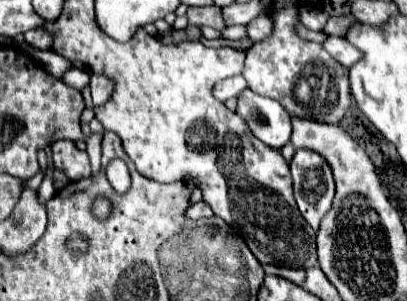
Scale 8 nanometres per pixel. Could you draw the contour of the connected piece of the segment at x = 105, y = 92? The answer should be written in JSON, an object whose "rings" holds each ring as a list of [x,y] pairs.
{"rings":[[[91,74],[91,96],[93,96],[93,104],[95,106],[101,106],[105,104],[111,94],[113,94],[113,88],[115,88],[115,82],[107,76],[99,76],[99,74]]]}

